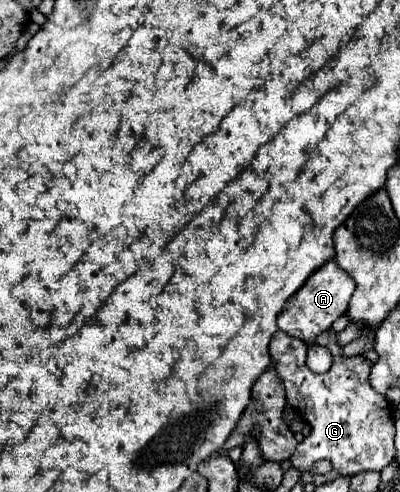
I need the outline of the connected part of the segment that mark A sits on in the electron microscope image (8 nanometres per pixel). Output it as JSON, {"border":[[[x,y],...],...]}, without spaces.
{"border":[[[328,260],[304,282],[304,286],[294,296],[288,298],[284,310],[278,316],[278,328],[290,336],[302,338],[306,344],[312,344],[318,334],[326,332],[332,322],[346,312],[354,286],[354,280],[346,272],[342,272],[334,260]]]}

